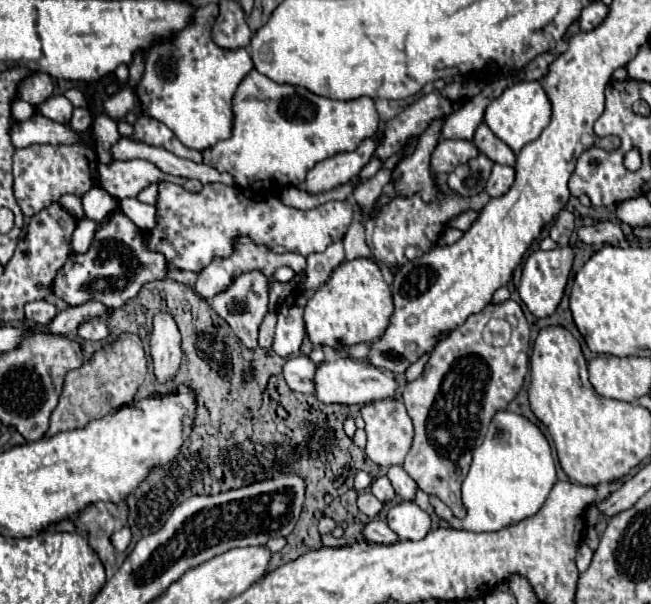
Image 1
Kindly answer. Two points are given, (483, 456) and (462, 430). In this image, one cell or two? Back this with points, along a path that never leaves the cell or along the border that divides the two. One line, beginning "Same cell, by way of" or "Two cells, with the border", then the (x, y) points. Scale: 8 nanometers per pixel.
Two cells, with the border (466, 508), (461, 498), (461, 486), (470, 470), (473, 452), (482, 444), (494, 415), (498, 411), (506, 409)

